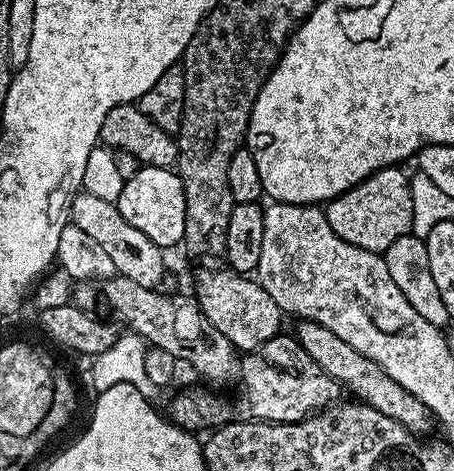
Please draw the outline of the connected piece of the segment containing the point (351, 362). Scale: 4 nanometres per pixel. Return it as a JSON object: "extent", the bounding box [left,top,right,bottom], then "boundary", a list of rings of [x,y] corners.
{"extent":[295,321,435,436],"boundary":[[[301,321],[296,325],[298,326],[297,331],[295,330],[297,342],[303,349],[307,349],[307,353],[320,365],[322,370],[340,383],[346,392],[350,391],[353,394],[350,396],[356,397],[368,407],[379,409],[379,413],[399,421],[399,425],[403,425],[414,435],[428,436],[428,431],[435,427],[435,420],[427,409],[427,405],[423,401],[419,401],[419,397],[415,397],[410,391],[403,389],[403,385],[396,383],[383,368],[375,365],[375,361],[371,361],[363,353],[351,349],[351,345],[347,345],[339,337],[335,337],[335,333],[331,333],[331,329],[308,321]]]}

